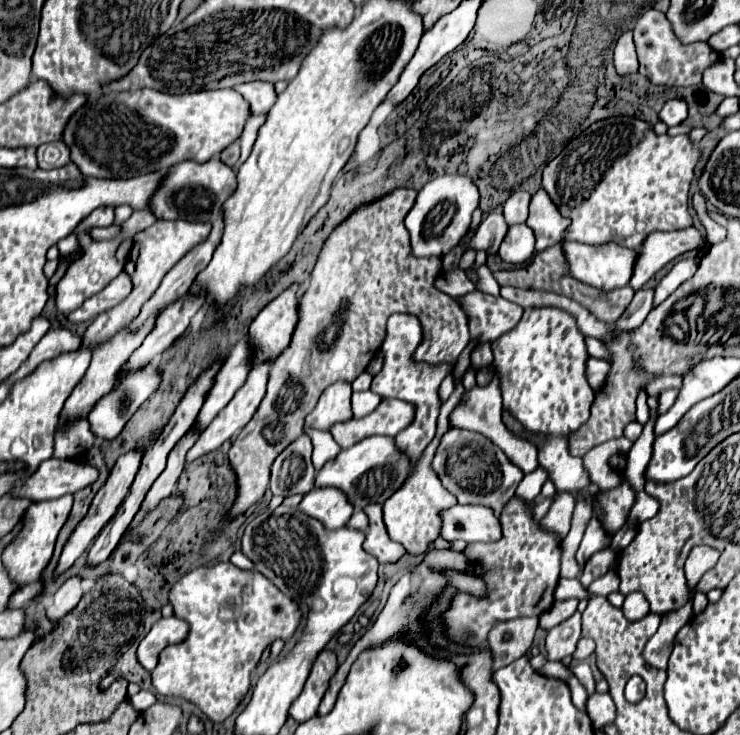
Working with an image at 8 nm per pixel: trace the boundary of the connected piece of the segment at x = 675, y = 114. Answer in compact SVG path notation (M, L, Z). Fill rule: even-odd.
M678 98L668 100L664 104L664 108L660 110L660 120L666 126L678 126L686 120L686 116L688 116L688 106L686 106L684 100L678 100Z

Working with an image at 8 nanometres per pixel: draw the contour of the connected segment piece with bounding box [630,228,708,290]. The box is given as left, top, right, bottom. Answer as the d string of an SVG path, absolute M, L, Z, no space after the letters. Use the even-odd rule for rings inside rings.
M696 228L674 232L652 232L638 250L630 286L634 290L640 290L660 268L664 268L676 256L694 250L698 246L708 246L708 242L702 242L702 236Z

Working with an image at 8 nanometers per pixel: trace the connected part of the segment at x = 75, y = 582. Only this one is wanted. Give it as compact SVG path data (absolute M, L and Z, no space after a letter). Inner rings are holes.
M68 578L60 588L58 592L54 594L54 600L52 600L52 606L46 608L46 616L52 624L58 624L58 620L62 616L66 616L66 612L70 612L82 598L84 590L82 590L82 580L80 578Z

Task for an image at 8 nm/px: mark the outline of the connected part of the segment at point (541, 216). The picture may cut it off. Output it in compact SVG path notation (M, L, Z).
M540 188L530 200L530 216L526 224L534 230L536 252L542 252L544 248L558 244L564 238L564 230L568 228L570 220L558 212L548 192Z

